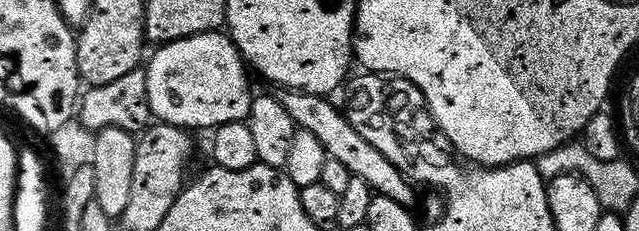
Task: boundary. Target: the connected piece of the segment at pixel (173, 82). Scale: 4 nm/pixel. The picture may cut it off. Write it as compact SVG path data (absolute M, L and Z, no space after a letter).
M206 31L203 34L193 34L179 38L173 42L160 44L155 53L146 60L146 97L149 99L152 116L158 121L182 127L187 131L193 129L214 129L229 121L244 122L252 108L253 90L249 87L249 72L246 60L236 49L228 32Z

